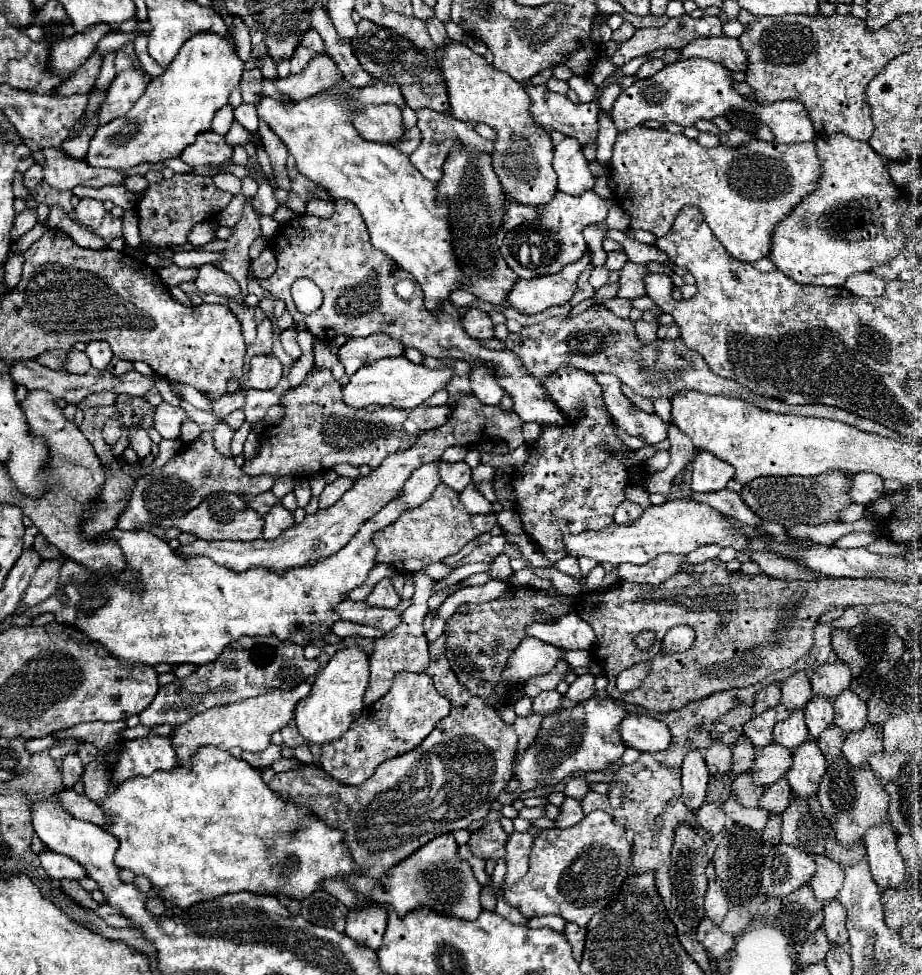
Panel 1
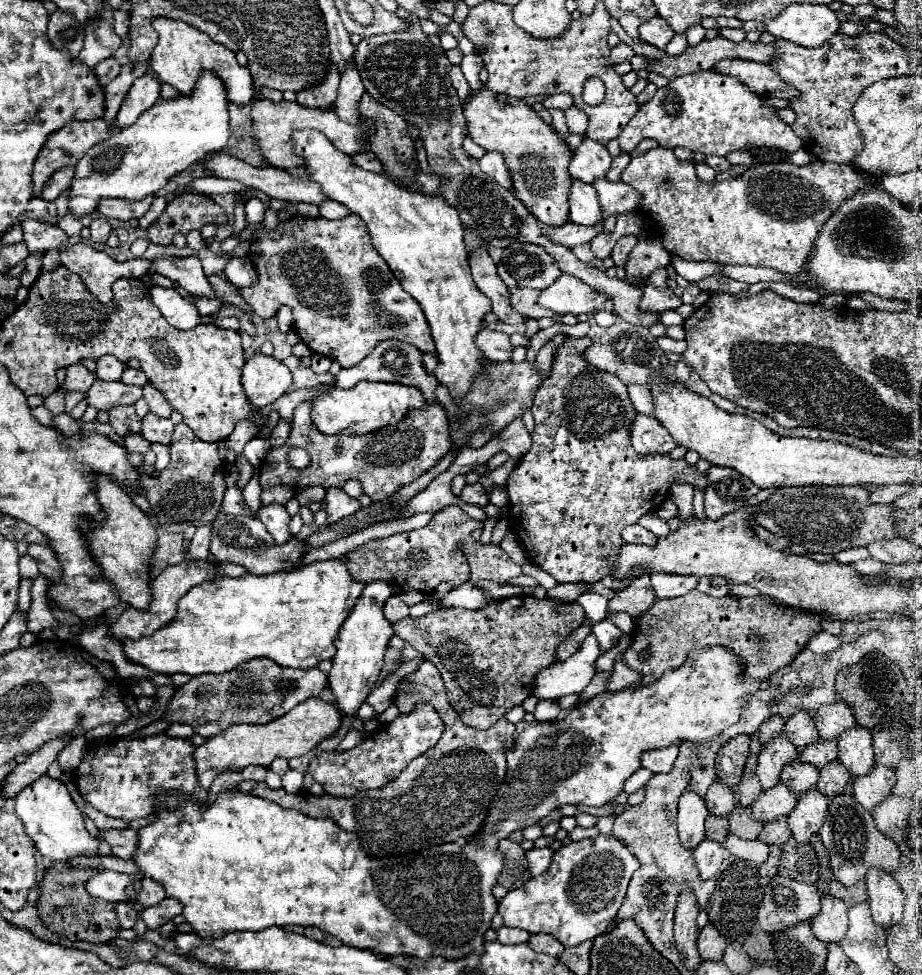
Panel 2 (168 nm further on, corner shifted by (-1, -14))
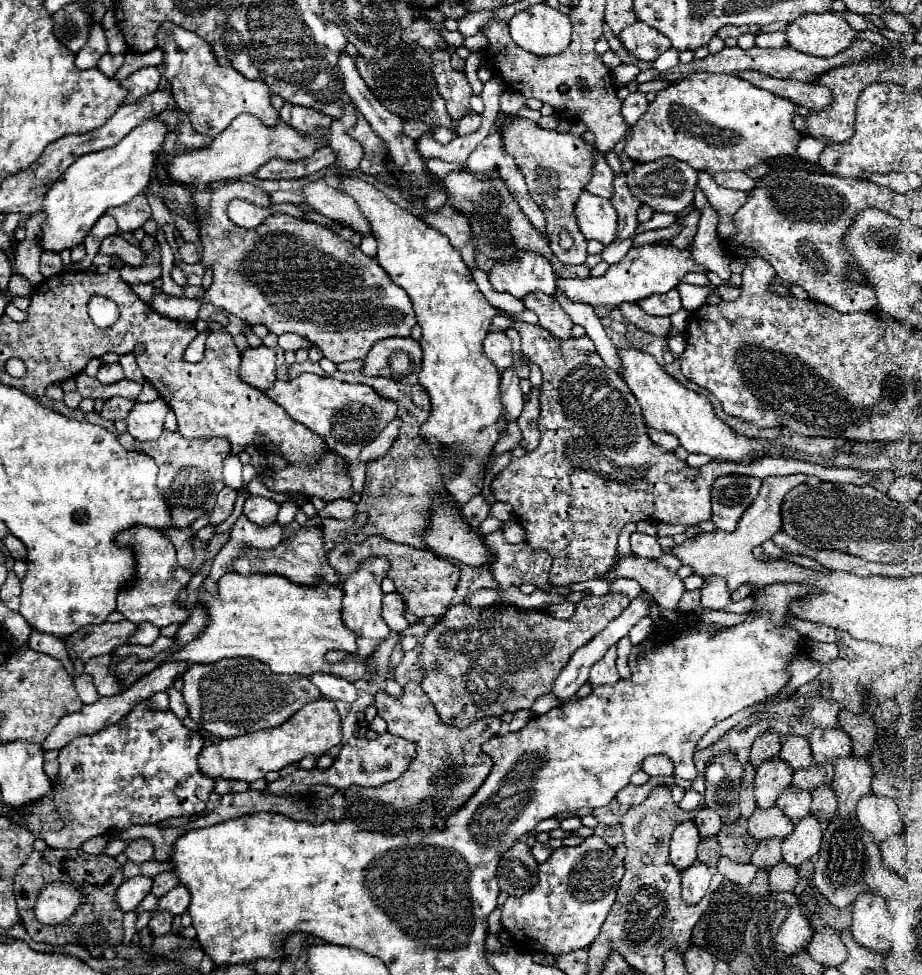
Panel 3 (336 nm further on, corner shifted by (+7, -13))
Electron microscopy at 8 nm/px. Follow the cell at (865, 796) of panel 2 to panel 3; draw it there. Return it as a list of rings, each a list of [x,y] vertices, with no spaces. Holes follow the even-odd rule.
[[[865,795],[857,805],[857,819],[877,843],[883,843],[889,835],[899,835],[903,829],[901,813],[893,799]]]

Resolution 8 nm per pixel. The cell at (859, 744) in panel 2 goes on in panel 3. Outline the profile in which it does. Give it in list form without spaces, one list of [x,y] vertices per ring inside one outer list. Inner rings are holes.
[[[847,757],[837,759],[835,763],[835,779],[833,791],[839,799],[839,813],[841,817],[853,817],[855,807],[863,795],[871,793],[871,765],[863,757]]]

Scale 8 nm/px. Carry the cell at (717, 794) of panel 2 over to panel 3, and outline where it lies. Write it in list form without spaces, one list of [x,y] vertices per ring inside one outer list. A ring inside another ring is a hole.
[[[699,809],[695,825],[699,829],[701,837],[717,837],[719,829],[721,829],[721,819],[713,809]]]

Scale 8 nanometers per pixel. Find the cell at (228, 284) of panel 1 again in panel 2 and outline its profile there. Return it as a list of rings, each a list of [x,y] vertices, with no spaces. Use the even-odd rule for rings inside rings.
[[[159,256],[153,260],[153,266],[149,272],[159,272],[167,278],[171,278],[179,288],[187,290],[195,298],[215,298],[215,290],[209,284],[207,276],[203,274],[201,262],[195,256],[189,258],[167,258]]]

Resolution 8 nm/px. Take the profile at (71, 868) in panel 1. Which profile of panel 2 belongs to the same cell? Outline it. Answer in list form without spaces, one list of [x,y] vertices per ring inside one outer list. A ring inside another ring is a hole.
[[[101,870],[95,876],[91,876],[91,880],[87,880],[85,888],[89,896],[107,900],[107,902],[127,902],[133,900],[131,896],[127,896],[125,888],[135,880],[135,876],[129,874],[119,874],[113,870]]]

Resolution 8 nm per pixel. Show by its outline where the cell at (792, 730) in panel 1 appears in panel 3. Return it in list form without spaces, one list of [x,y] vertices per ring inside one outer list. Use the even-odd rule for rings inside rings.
[[[787,787],[777,799],[777,807],[793,823],[799,823],[799,819],[805,819],[811,813],[811,795],[807,791],[795,791],[793,787]]]

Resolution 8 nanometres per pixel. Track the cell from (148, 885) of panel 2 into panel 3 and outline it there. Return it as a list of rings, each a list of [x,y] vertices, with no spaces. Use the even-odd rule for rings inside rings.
[[[175,871],[159,873],[157,877],[153,877],[153,889],[151,889],[151,893],[157,895],[157,897],[163,897],[167,891],[171,891],[177,885],[179,885],[179,877],[175,877]]]

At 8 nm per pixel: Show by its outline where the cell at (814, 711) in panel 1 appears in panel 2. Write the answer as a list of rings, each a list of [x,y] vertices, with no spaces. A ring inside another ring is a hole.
[[[817,740],[815,744],[807,744],[807,748],[803,748],[799,758],[803,762],[809,762],[809,764],[821,768],[827,762],[837,758],[837,740]]]

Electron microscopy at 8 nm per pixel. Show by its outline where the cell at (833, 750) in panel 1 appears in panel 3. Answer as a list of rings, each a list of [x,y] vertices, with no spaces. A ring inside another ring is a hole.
[[[831,787],[815,789],[811,813],[817,817],[819,823],[827,823],[837,815],[837,799],[835,799],[835,793]]]

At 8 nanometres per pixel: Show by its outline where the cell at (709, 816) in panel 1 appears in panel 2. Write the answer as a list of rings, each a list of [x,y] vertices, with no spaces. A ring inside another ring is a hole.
[[[703,840],[703,844],[699,844],[699,848],[693,850],[693,856],[697,860],[697,868],[699,868],[701,878],[707,880],[721,866],[723,846],[721,846],[721,842],[715,842],[715,840]]]

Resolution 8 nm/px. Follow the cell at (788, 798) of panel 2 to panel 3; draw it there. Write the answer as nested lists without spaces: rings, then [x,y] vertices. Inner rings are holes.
[[[777,807],[757,809],[755,815],[747,821],[747,831],[757,841],[763,841],[763,839],[783,841],[787,839],[787,835],[791,835],[793,823]]]

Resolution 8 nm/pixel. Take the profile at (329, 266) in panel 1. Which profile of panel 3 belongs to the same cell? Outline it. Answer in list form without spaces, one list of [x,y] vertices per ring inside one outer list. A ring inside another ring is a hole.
[[[157,167],[151,173],[147,195],[157,195],[175,215],[189,215],[197,223],[203,245],[201,263],[211,269],[213,283],[203,299],[177,299],[171,295],[155,295],[151,307],[171,319],[193,321],[205,303],[215,305],[249,325],[265,325],[271,333],[297,333],[317,345],[333,363],[363,359],[367,351],[385,337],[407,337],[415,325],[411,299],[401,287],[391,283],[383,267],[363,255],[349,241],[331,229],[301,221],[285,213],[273,213],[257,229],[243,229],[229,221],[227,205],[231,199],[253,201],[271,207],[269,193],[251,183],[225,183],[211,193],[207,211],[199,211],[193,193],[181,185],[161,183]]]

